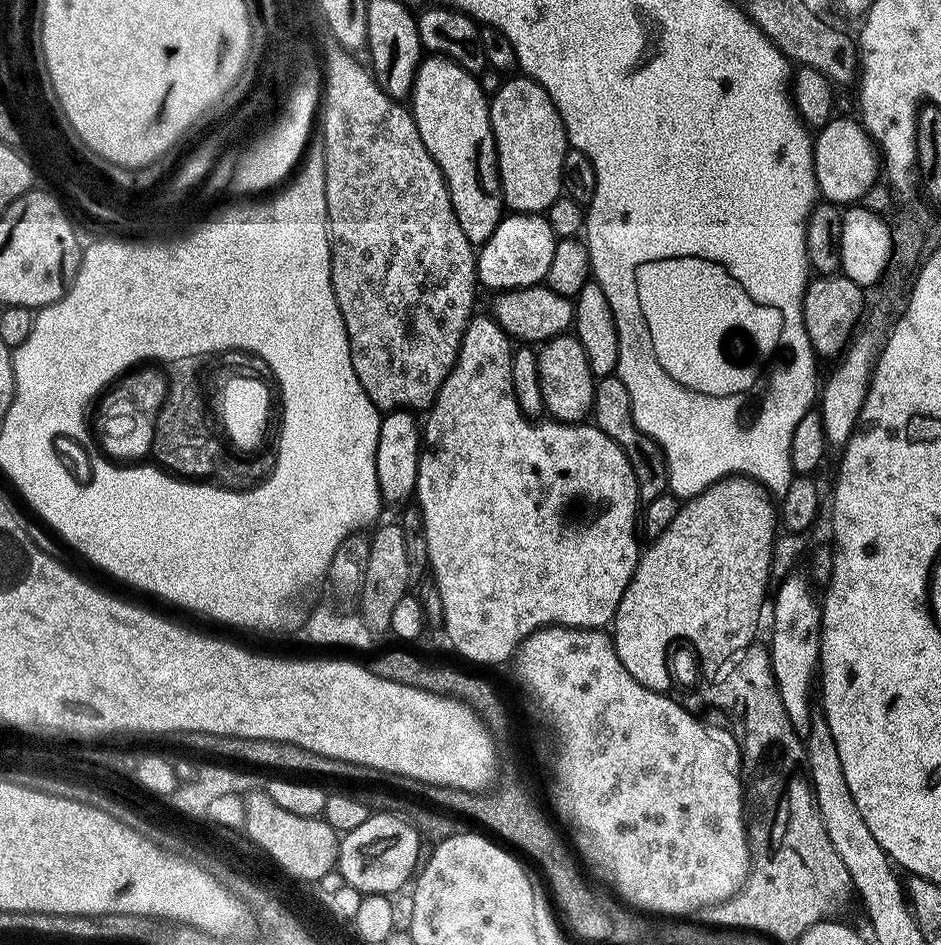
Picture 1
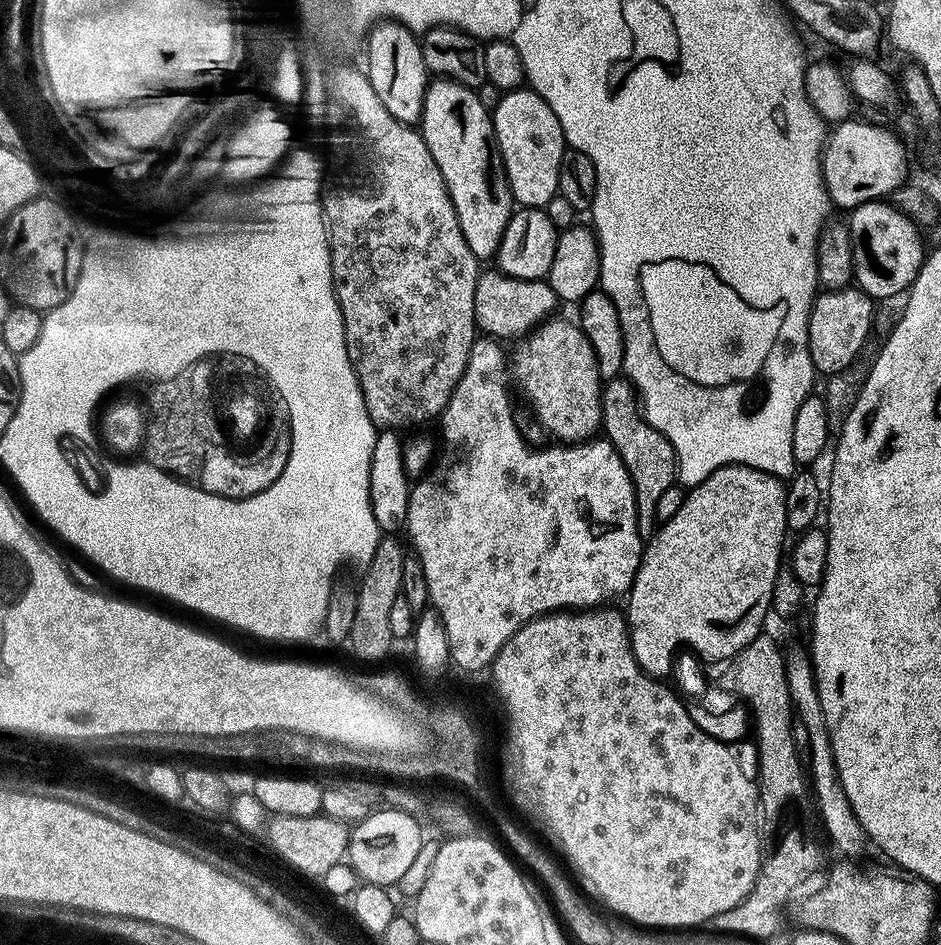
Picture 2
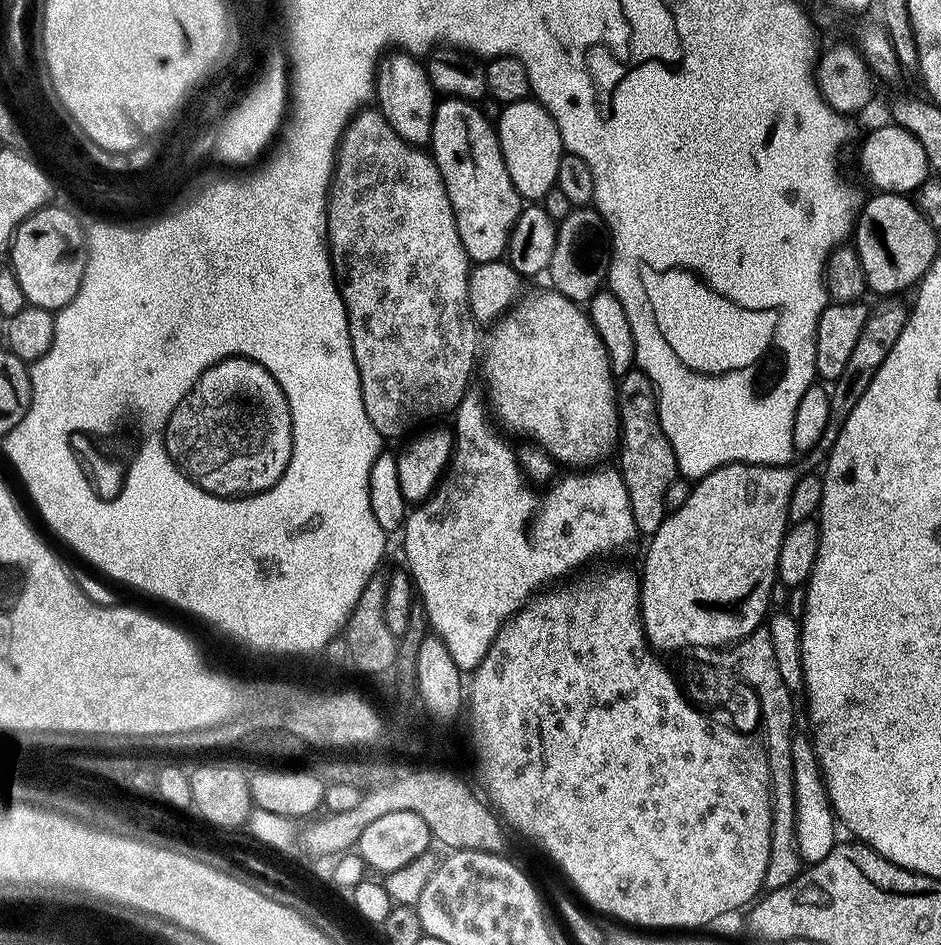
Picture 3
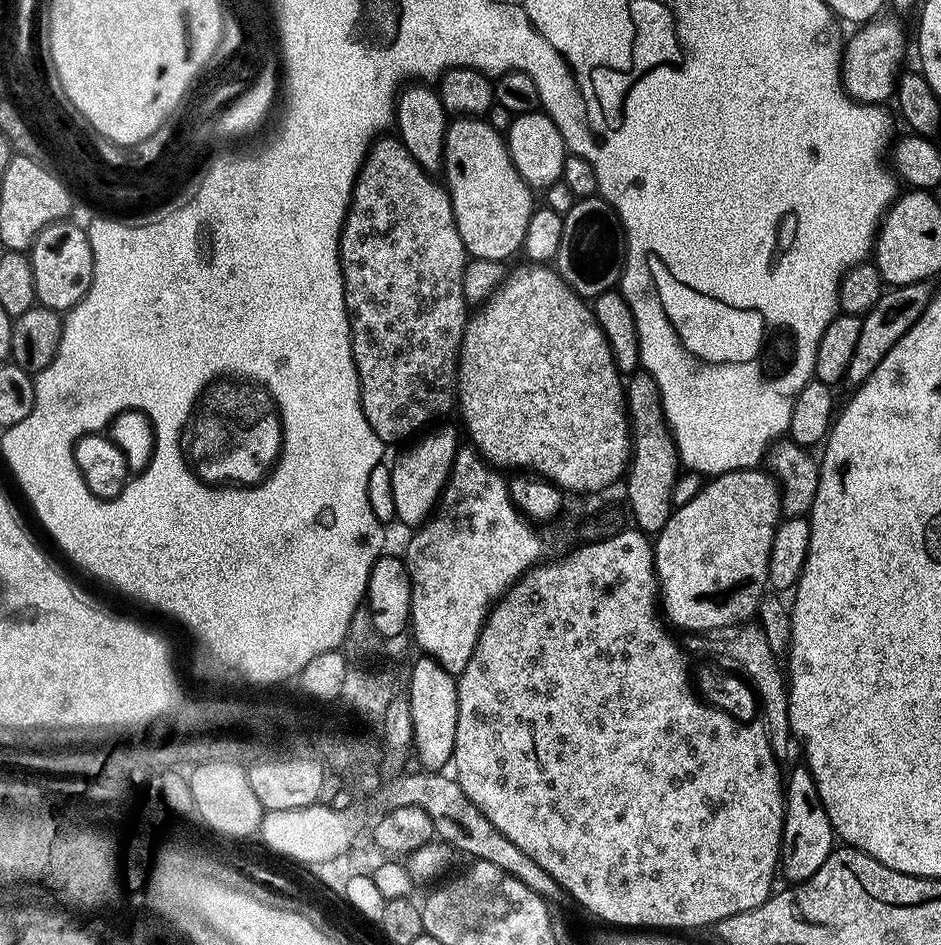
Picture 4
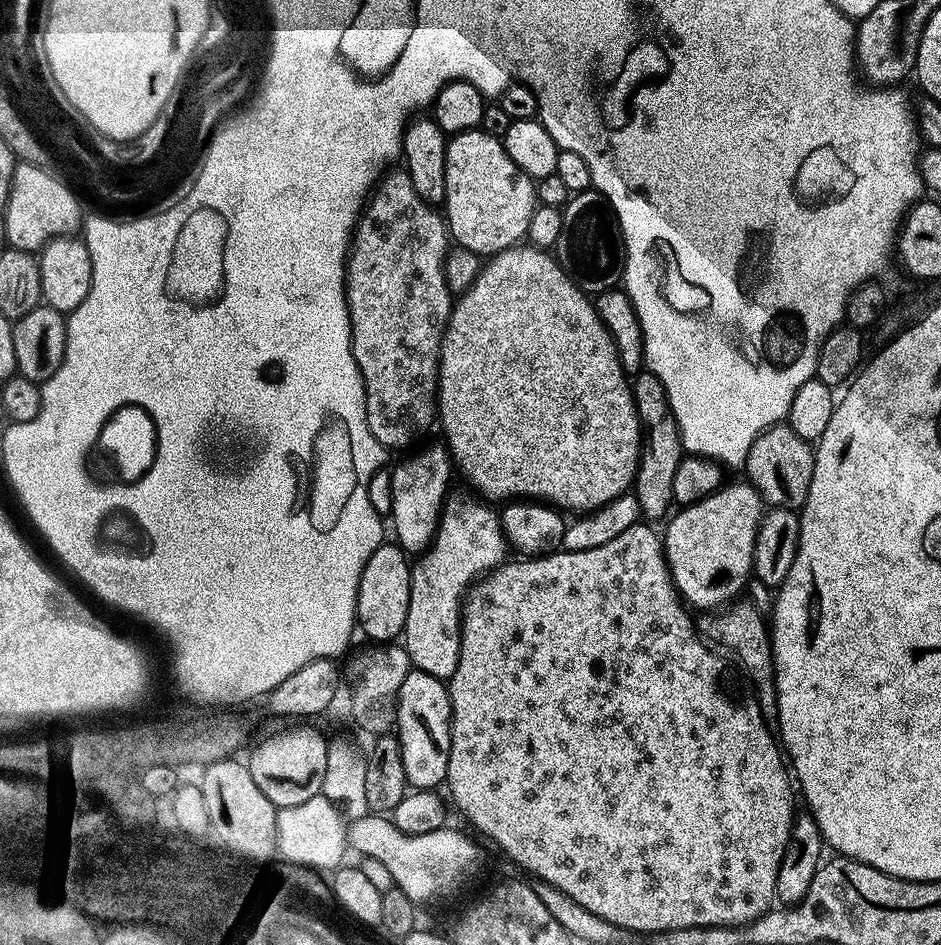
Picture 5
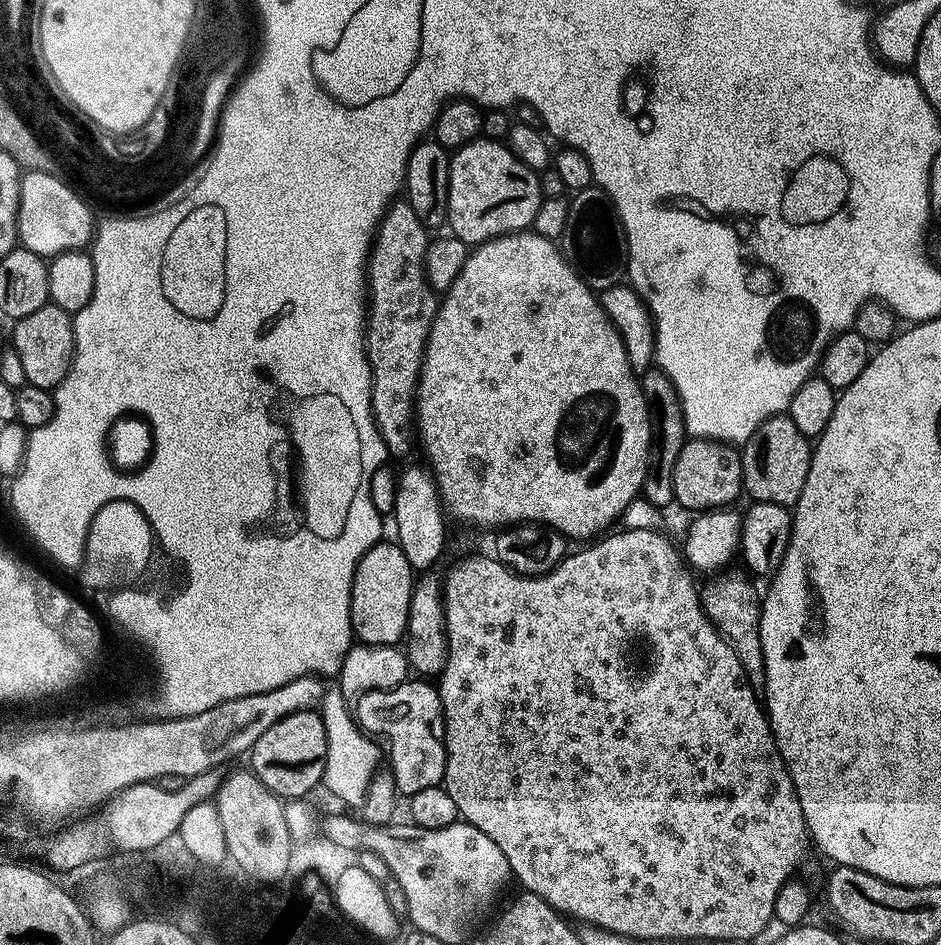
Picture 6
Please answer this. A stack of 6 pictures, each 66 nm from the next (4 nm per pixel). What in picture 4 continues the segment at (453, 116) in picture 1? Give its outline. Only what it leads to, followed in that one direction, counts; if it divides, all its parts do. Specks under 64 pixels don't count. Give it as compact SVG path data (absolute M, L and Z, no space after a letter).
M461 116L453 119L446 130L444 139L444 167L442 180L448 189L448 197L454 210L454 222L462 238L462 246L473 260L486 258L508 262L512 255L524 247L526 226L534 211L532 204L533 189L518 174L514 162L508 153L505 137L488 124L487 119L474 116Z

